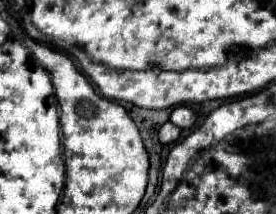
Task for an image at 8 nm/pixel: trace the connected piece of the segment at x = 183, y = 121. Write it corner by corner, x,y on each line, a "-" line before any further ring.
177,106
173,112
171,112
171,122
175,126
179,126
181,130
189,130
193,124
195,124
195,114
191,108
187,106

